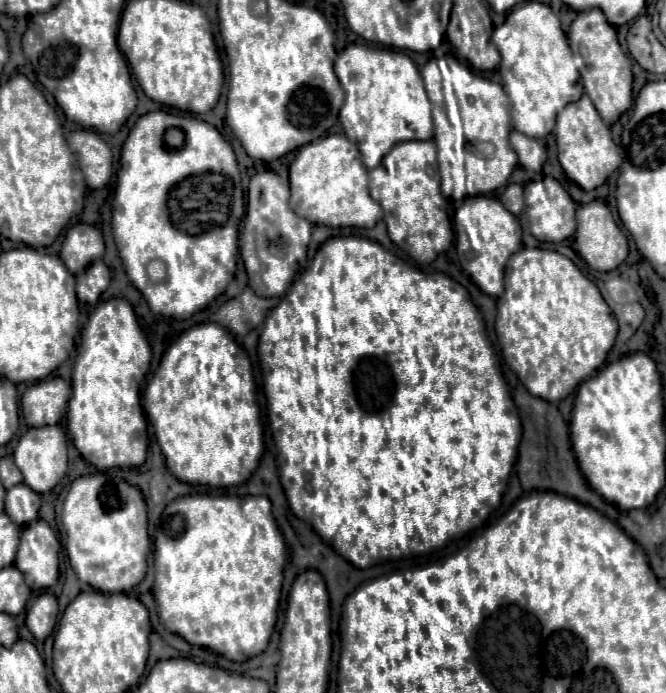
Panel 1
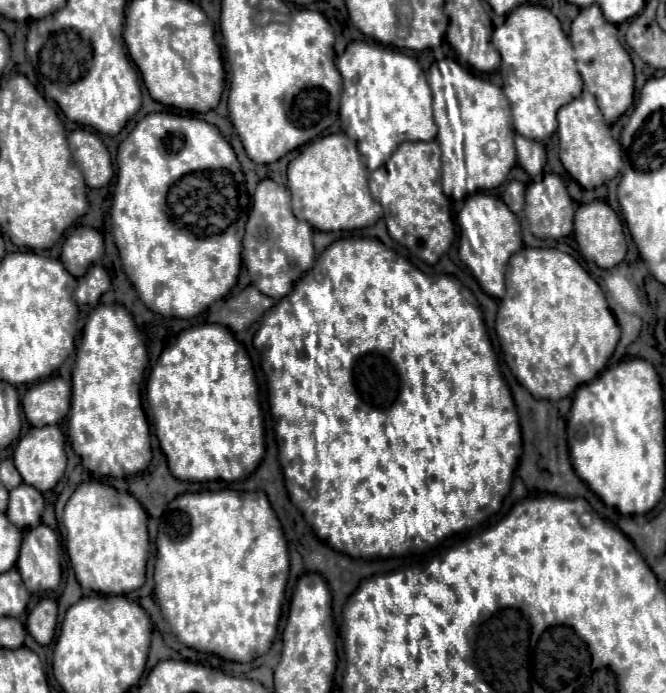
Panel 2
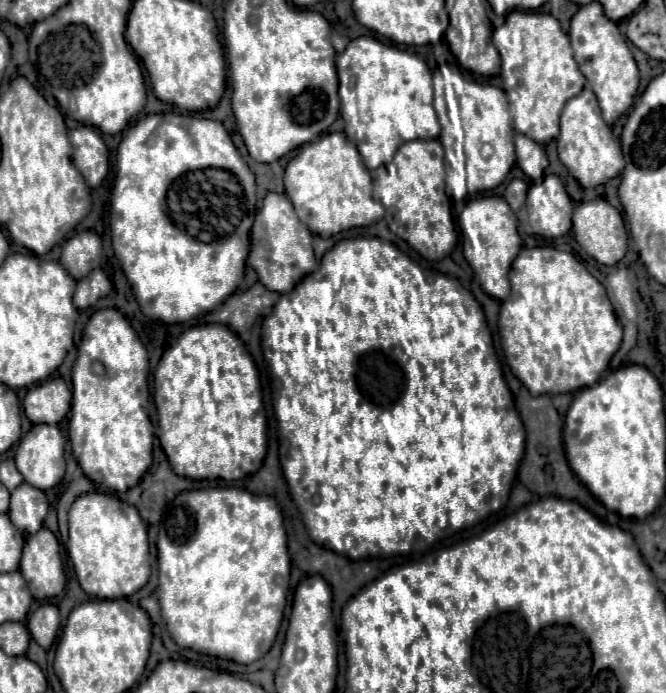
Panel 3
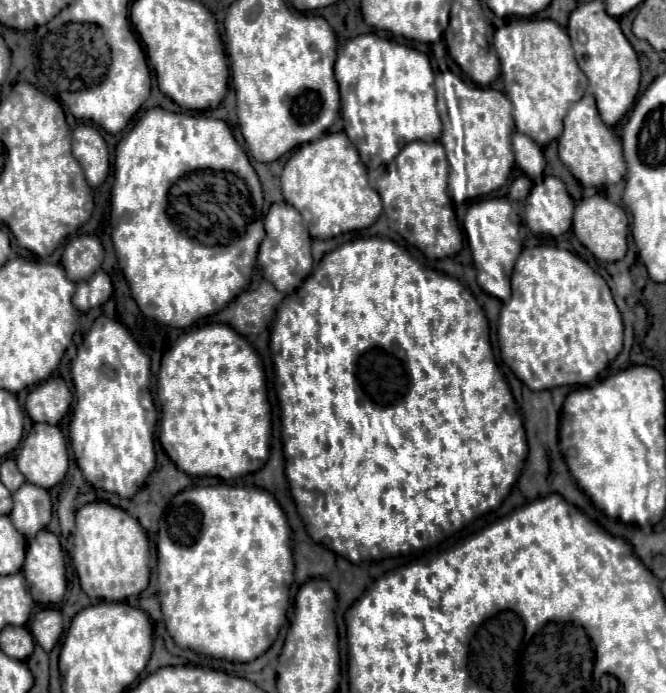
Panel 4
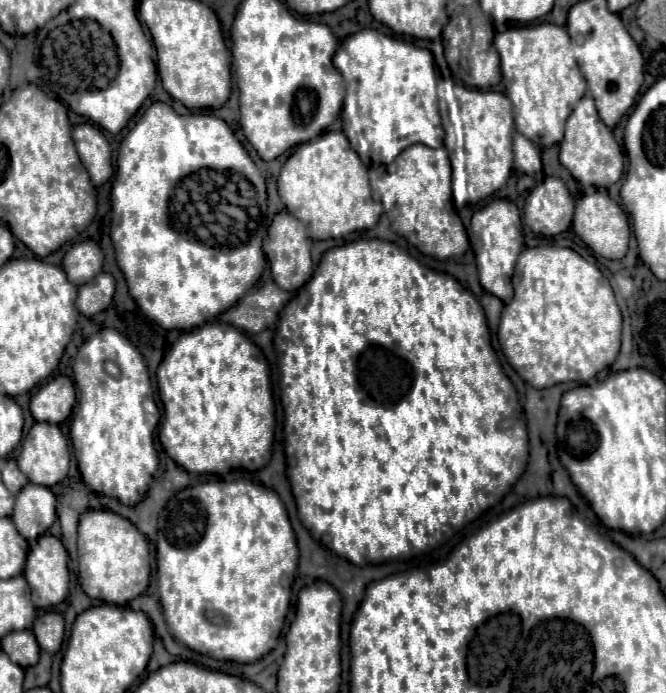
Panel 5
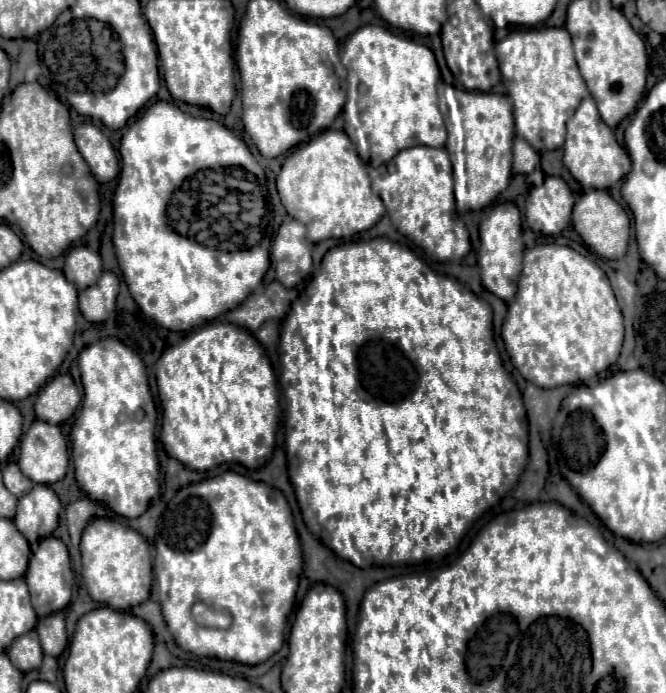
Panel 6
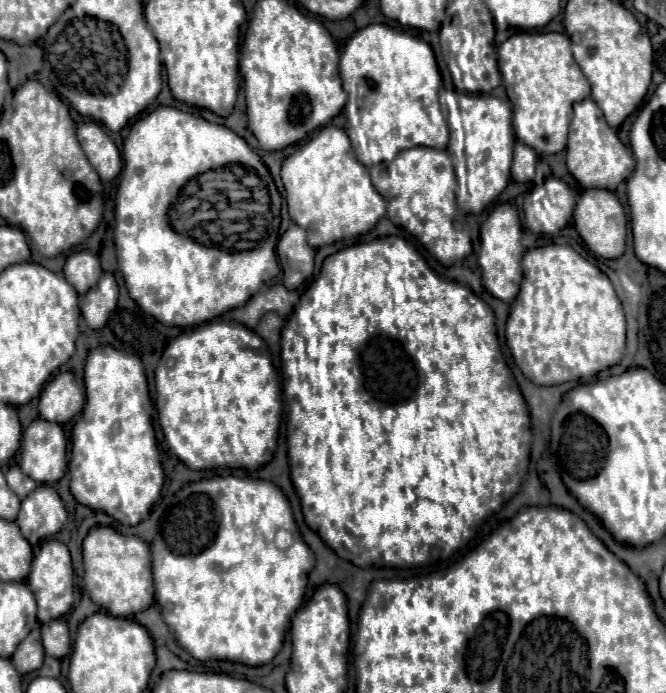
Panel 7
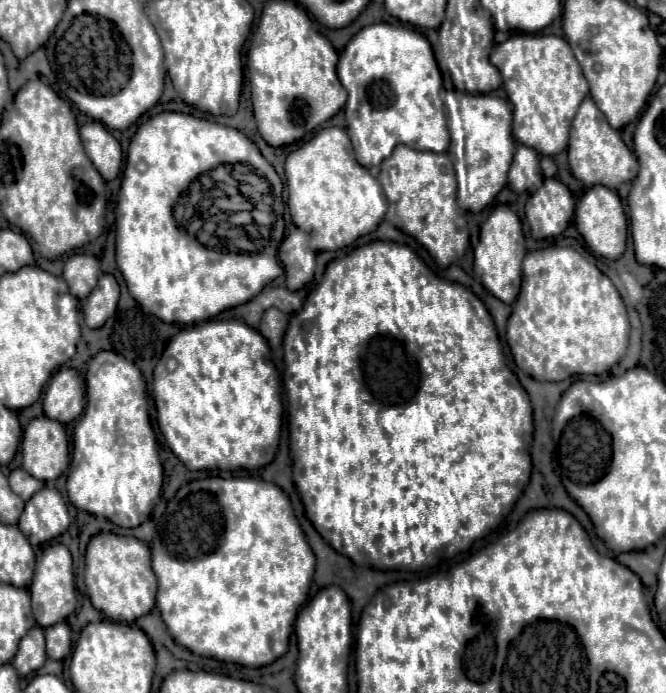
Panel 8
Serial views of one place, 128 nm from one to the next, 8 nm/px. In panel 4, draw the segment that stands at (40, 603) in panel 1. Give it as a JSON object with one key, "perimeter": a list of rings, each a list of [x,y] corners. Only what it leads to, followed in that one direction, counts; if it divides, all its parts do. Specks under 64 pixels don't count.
{"perimeter":[[[44,608],[44,610],[36,612],[32,622],[30,622],[30,632],[32,632],[34,640],[46,652],[50,652],[54,648],[54,644],[58,642],[60,634],[62,634],[62,616],[60,616],[60,612],[54,610],[54,608]]]}

